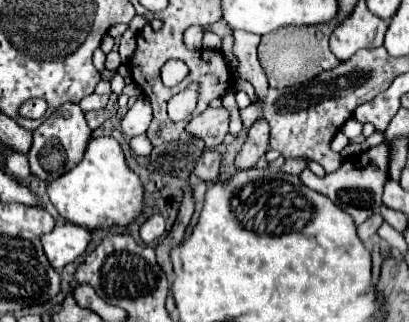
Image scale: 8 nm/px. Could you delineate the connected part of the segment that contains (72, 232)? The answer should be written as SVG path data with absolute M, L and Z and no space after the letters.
M65 222L63 226L55 226L51 234L43 234L41 244L49 258L49 262L63 270L67 264L75 262L87 250L91 242L91 230Z

